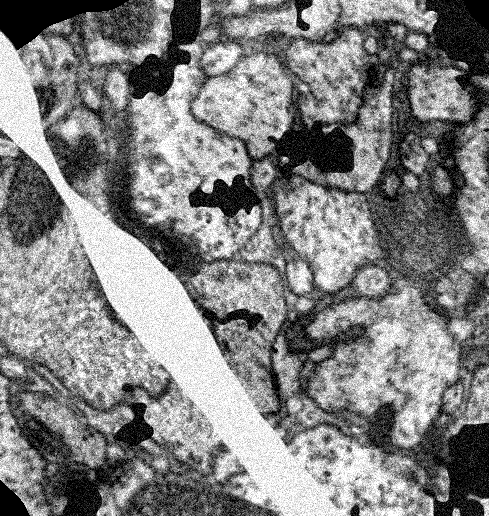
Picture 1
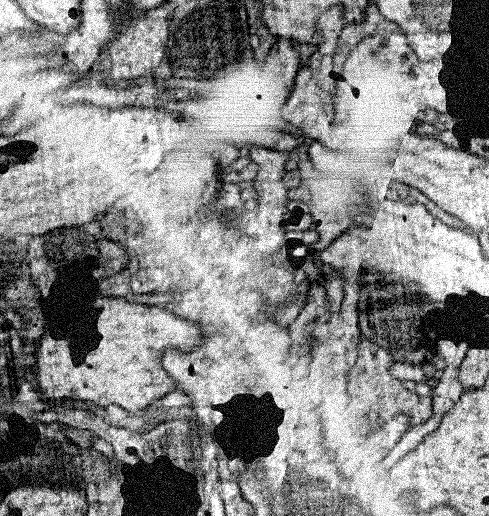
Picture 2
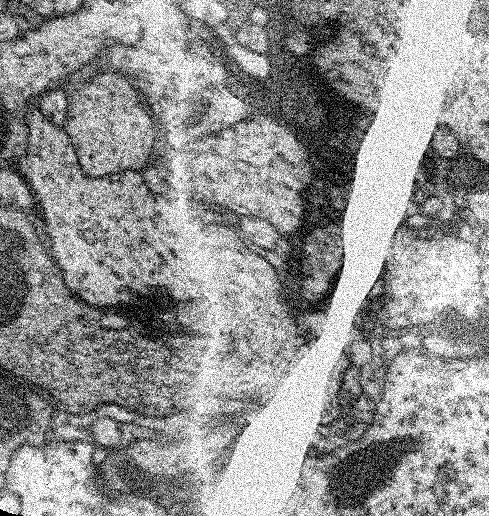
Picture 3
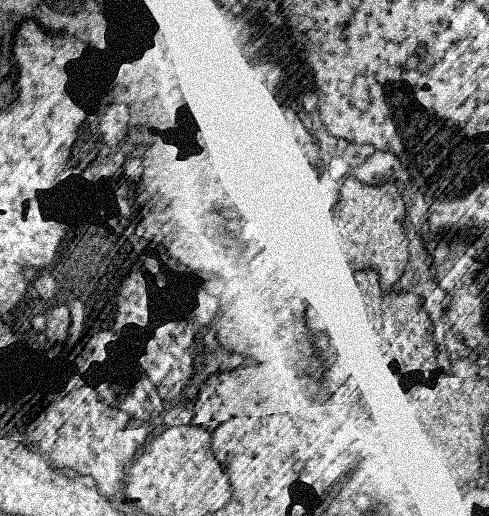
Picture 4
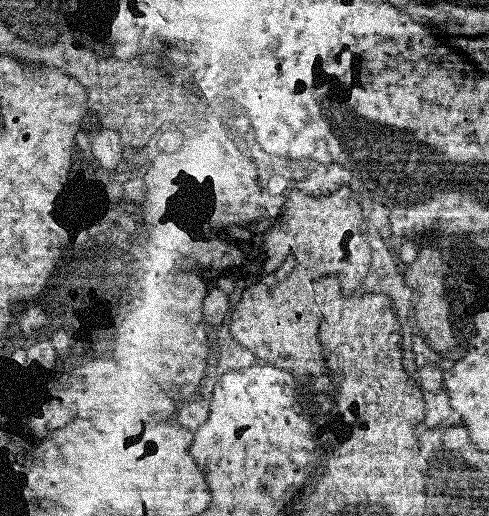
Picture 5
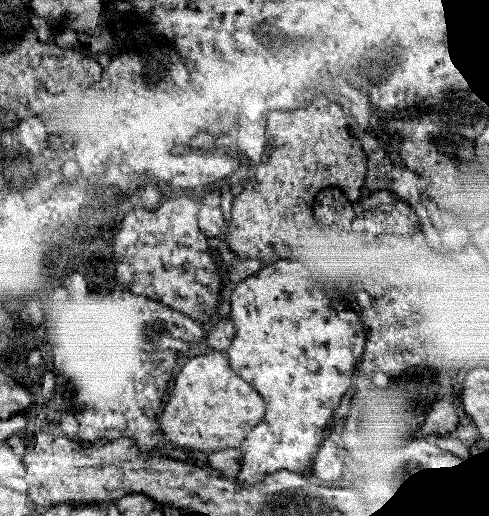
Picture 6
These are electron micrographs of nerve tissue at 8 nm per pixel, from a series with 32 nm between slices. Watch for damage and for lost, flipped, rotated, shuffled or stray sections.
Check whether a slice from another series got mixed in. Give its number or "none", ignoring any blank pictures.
2

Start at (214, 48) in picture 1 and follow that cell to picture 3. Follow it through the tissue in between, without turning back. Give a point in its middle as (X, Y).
(52, 107)

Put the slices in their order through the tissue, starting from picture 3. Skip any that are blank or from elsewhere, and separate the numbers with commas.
3, 6, 4, 5, 1

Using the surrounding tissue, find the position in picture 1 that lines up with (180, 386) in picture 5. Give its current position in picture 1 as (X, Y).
(287, 189)

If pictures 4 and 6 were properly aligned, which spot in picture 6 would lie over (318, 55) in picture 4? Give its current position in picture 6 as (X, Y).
(170, 26)

